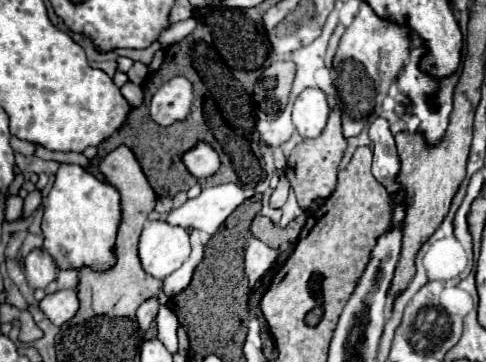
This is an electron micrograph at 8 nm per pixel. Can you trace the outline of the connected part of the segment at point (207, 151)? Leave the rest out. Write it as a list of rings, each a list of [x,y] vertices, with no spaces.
[[[198,143],[186,153],[186,167],[194,177],[210,177],[218,171],[218,153],[208,143]]]

